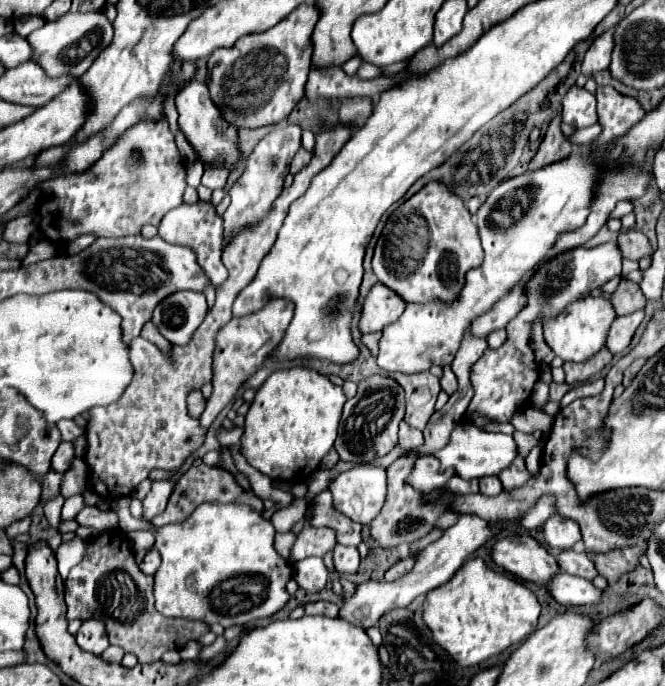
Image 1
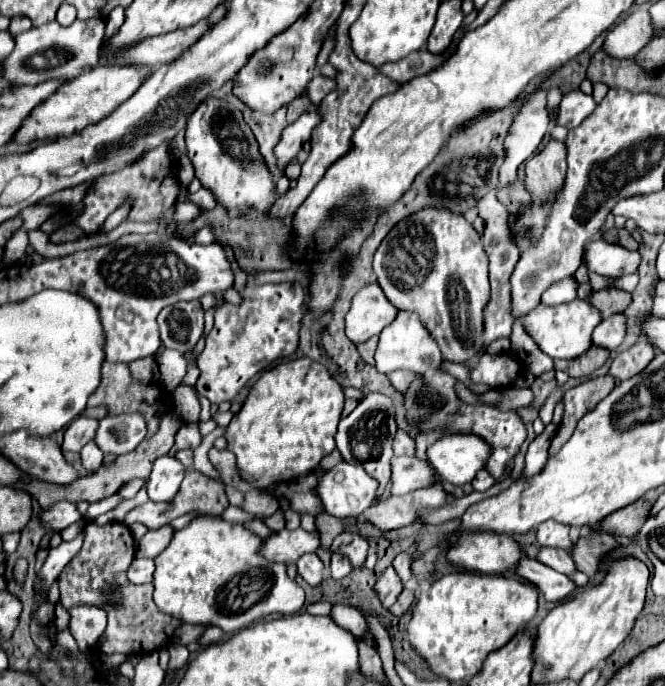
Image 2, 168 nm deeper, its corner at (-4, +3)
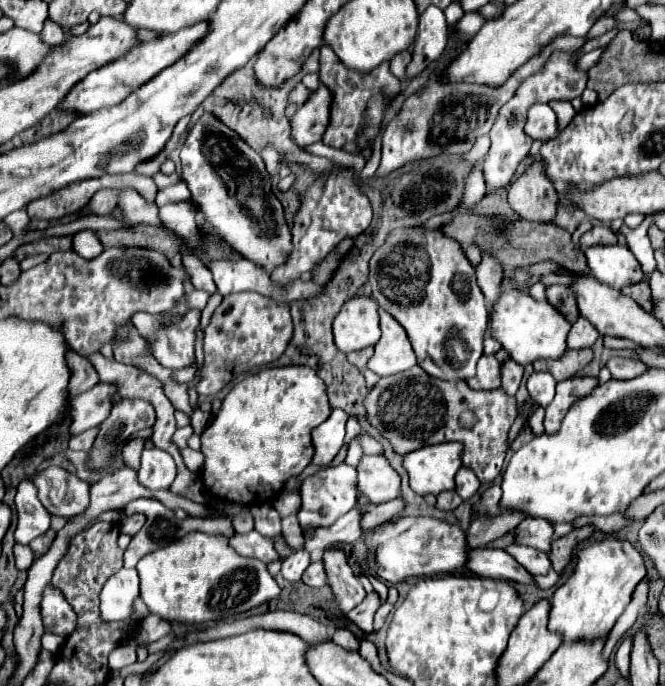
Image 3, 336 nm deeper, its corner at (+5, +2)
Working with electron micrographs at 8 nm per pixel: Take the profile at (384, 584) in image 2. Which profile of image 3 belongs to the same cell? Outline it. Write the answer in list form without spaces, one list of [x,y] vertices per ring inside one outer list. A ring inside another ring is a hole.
[[[368,592],[366,594],[366,598],[354,608],[354,610],[350,610],[346,616],[348,616],[348,620],[352,620],[358,628],[362,628],[362,630],[366,630],[366,632],[372,632],[372,622],[374,622],[374,614],[376,614],[376,610],[380,608],[380,596],[378,596],[378,592]]]

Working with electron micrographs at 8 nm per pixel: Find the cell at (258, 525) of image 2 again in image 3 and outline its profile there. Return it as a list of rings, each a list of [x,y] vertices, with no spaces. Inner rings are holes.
[[[136,498],[132,502],[126,504],[126,508],[138,508],[138,512],[146,514],[148,522],[142,526],[142,530],[138,534],[132,536],[132,542],[130,546],[124,550],[124,566],[126,568],[134,568],[136,562],[152,552],[152,550],[158,550],[160,546],[166,546],[168,542],[174,542],[176,538],[182,538],[184,534],[192,532],[192,530],[202,530],[202,532],[208,532],[208,534],[226,534],[226,536],[234,536],[234,528],[232,528],[232,520],[230,518],[186,518],[186,520],[178,520],[174,516],[174,512],[170,508],[166,508],[160,500],[156,498]]]

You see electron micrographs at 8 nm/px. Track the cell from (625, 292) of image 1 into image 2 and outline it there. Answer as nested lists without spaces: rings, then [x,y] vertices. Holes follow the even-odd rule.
[[[601,289],[601,291],[593,291],[587,301],[605,319],[605,317],[611,317],[615,313],[623,313],[625,307],[631,303],[631,293],[617,291],[617,289]]]

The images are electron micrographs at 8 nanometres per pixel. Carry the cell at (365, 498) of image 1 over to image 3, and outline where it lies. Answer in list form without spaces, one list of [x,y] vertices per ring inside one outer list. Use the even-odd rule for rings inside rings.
[[[348,464],[340,466],[328,466],[322,468],[320,472],[304,478],[300,486],[300,496],[302,496],[302,508],[298,512],[298,522],[302,528],[314,526],[314,528],[328,528],[332,526],[340,516],[344,516],[352,506],[356,504],[358,498],[358,482],[356,482],[356,468]]]

